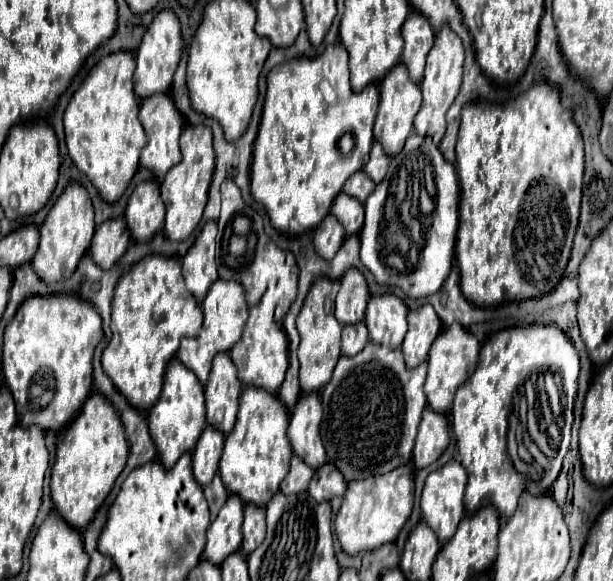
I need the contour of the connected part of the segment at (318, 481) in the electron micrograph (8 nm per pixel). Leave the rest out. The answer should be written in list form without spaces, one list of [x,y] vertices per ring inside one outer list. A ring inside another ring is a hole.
[[[325,463],[323,467],[315,469],[315,475],[309,483],[309,493],[315,501],[329,501],[331,497],[345,495],[347,481],[341,471],[333,463]]]

